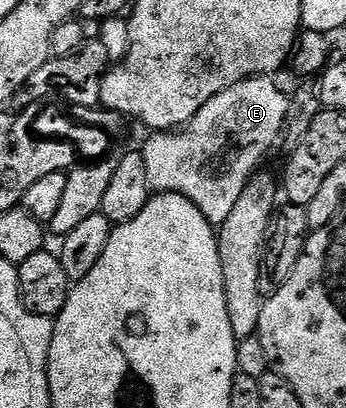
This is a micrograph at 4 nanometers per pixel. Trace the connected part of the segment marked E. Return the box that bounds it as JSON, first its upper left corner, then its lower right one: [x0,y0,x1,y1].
[140,77,290,225]

